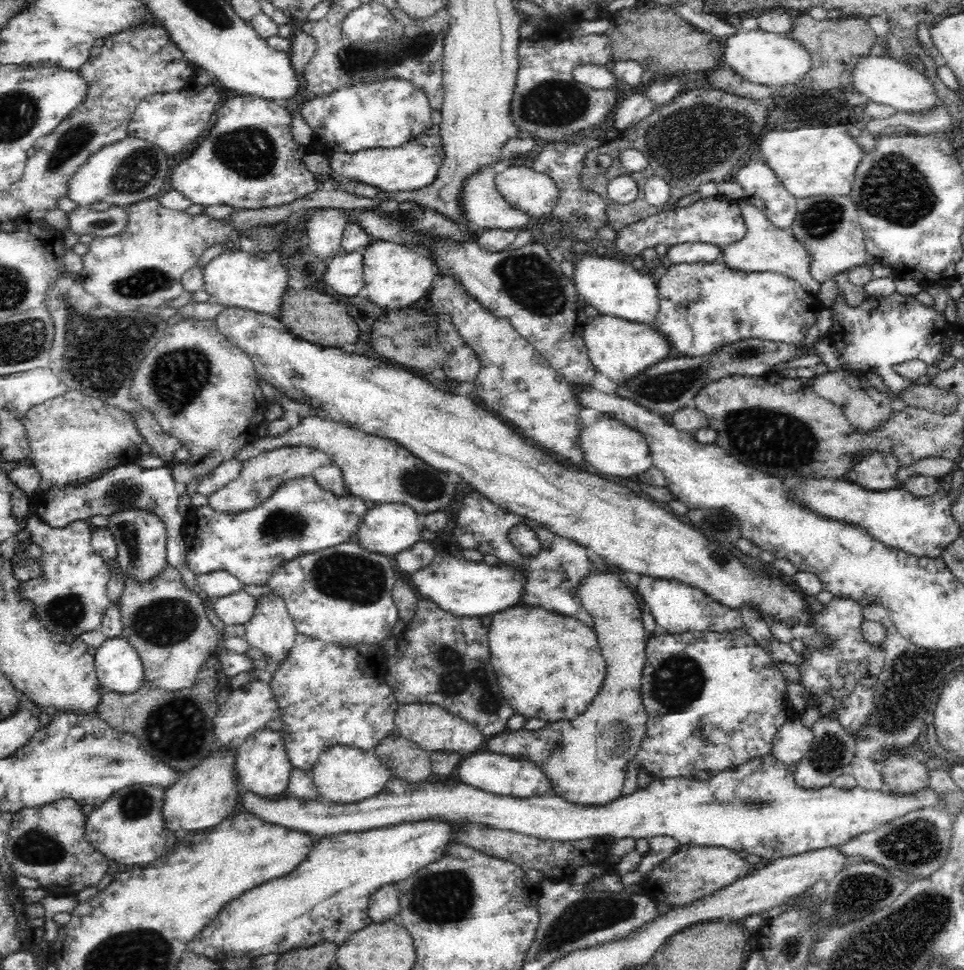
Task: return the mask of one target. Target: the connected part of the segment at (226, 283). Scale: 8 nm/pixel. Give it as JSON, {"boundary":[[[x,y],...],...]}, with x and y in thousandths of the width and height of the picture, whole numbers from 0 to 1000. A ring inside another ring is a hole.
{"boundary":[[[231,260],[228,264],[222,266],[216,274],[212,274],[210,279],[212,279],[212,298],[217,304],[216,310],[218,312],[260,320],[284,329],[288,329],[288,326],[293,324],[295,305],[297,305],[299,299],[303,298],[299,293],[302,284],[297,276],[293,276],[291,273],[279,272],[276,267],[268,264],[261,266],[256,260]]]}

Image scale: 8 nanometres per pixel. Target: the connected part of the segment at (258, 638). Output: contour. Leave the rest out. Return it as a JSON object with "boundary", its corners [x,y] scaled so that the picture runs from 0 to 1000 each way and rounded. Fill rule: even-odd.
{"boundary":[[[286,612],[268,619],[266,634],[254,644],[253,658],[259,666],[272,670],[276,685],[288,689],[299,678],[308,649],[297,623]]]}

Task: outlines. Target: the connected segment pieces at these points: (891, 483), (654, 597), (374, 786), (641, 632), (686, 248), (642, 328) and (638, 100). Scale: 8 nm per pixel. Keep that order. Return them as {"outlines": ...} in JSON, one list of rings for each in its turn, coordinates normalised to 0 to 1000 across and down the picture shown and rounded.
{"outlines":[[[[905,468],[892,476],[886,476],[884,485],[876,493],[904,506],[919,507],[919,505],[934,504],[936,501],[929,495],[933,478],[924,470]]],[[[666,594],[660,607],[664,609],[664,615],[668,616],[669,622],[674,626],[680,643],[693,653],[734,649],[759,652],[772,645],[768,631],[748,625],[747,622],[743,622],[743,619],[730,613],[727,608],[715,602]]],[[[346,768],[331,777],[324,794],[325,805],[332,815],[336,829],[365,829],[390,821],[406,804],[407,797],[389,778],[388,773],[379,774],[361,768]]],[[[614,586],[612,592],[610,594],[606,594],[601,600],[600,605],[600,613],[603,618],[603,623],[605,627],[612,633],[615,637],[615,644],[613,645],[616,648],[616,652],[619,654],[621,665],[623,666],[623,675],[627,677],[628,686],[629,686],[629,695],[627,699],[627,703],[622,708],[622,715],[618,715],[618,718],[614,721],[614,724],[611,724],[610,730],[598,740],[593,742],[584,742],[577,743],[568,746],[566,751],[562,751],[562,753],[551,754],[548,752],[537,753],[537,755],[521,755],[519,758],[513,758],[510,761],[505,762],[504,767],[502,769],[502,773],[510,774],[511,776],[517,777],[530,777],[530,778],[544,778],[546,782],[552,782],[552,785],[556,786],[556,789],[560,789],[571,801],[573,801],[573,805],[575,805],[575,813],[577,813],[577,820],[582,821],[587,824],[589,827],[598,827],[598,828],[606,828],[606,829],[618,829],[618,828],[630,828],[635,824],[641,823],[645,820],[645,811],[647,808],[647,804],[649,804],[649,796],[651,792],[651,786],[659,781],[659,777],[664,771],[666,767],[667,761],[656,761],[658,757],[658,751],[667,749],[666,755],[670,755],[669,748],[672,744],[672,733],[670,733],[670,729],[668,729],[668,725],[666,722],[666,713],[665,705],[667,703],[667,692],[670,685],[670,666],[671,660],[676,653],[672,652],[670,647],[668,647],[668,643],[666,643],[666,625],[664,625],[664,621],[662,621],[662,612],[660,612],[660,608],[658,606],[654,606],[647,598],[645,598],[645,594],[640,592],[641,590],[629,590],[630,588],[620,588]]],[[[712,251],[697,254],[691,262],[697,272],[750,270],[749,254],[730,251]]],[[[629,325],[607,330],[605,348],[613,374],[639,398],[647,398],[668,381],[700,366],[696,353],[677,335]]],[[[669,95],[651,97],[649,103],[645,103],[645,106],[642,107],[639,113],[637,121],[639,132],[641,132],[642,136],[645,136],[649,132],[654,132],[654,130],[671,122],[676,115],[680,115],[687,108],[679,105],[679,103],[675,103]]]]}

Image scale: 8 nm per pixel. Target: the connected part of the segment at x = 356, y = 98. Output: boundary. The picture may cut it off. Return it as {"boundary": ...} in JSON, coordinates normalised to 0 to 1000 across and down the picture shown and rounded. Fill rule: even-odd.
{"boundary":[[[395,84],[394,86],[377,86],[376,88],[367,89],[367,91],[356,92],[351,95],[351,97],[345,96],[342,100],[339,101],[330,101],[324,100],[322,103],[315,105],[311,109],[311,119],[315,122],[322,131],[326,134],[327,143],[332,146],[337,146],[342,151],[342,155],[344,157],[354,157],[354,158],[363,158],[367,159],[372,155],[378,154],[387,154],[390,152],[410,152],[423,146],[423,144],[427,144],[427,142],[432,142],[436,136],[440,136],[440,134],[444,134],[446,130],[448,130],[448,110],[446,108],[445,102],[442,100],[442,97],[435,92],[432,92],[425,85],[422,84]]]}

